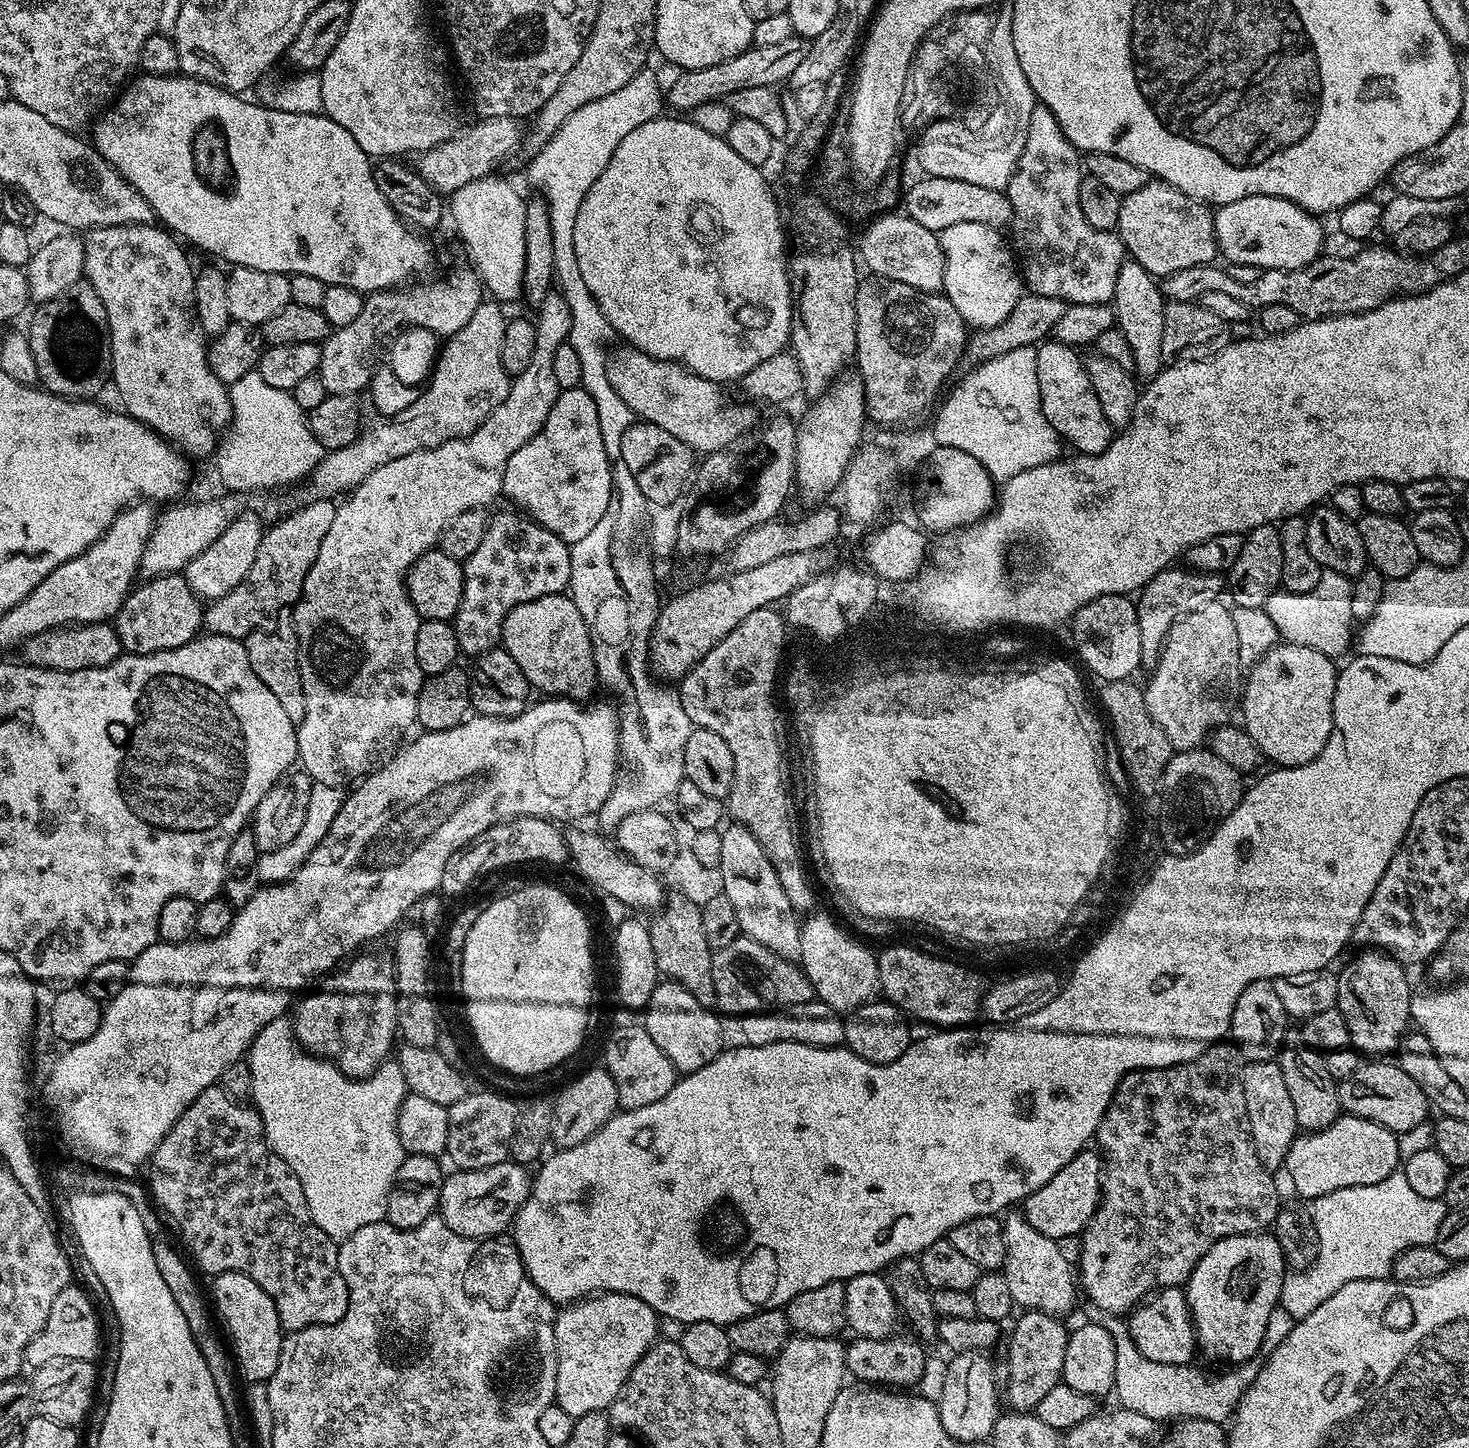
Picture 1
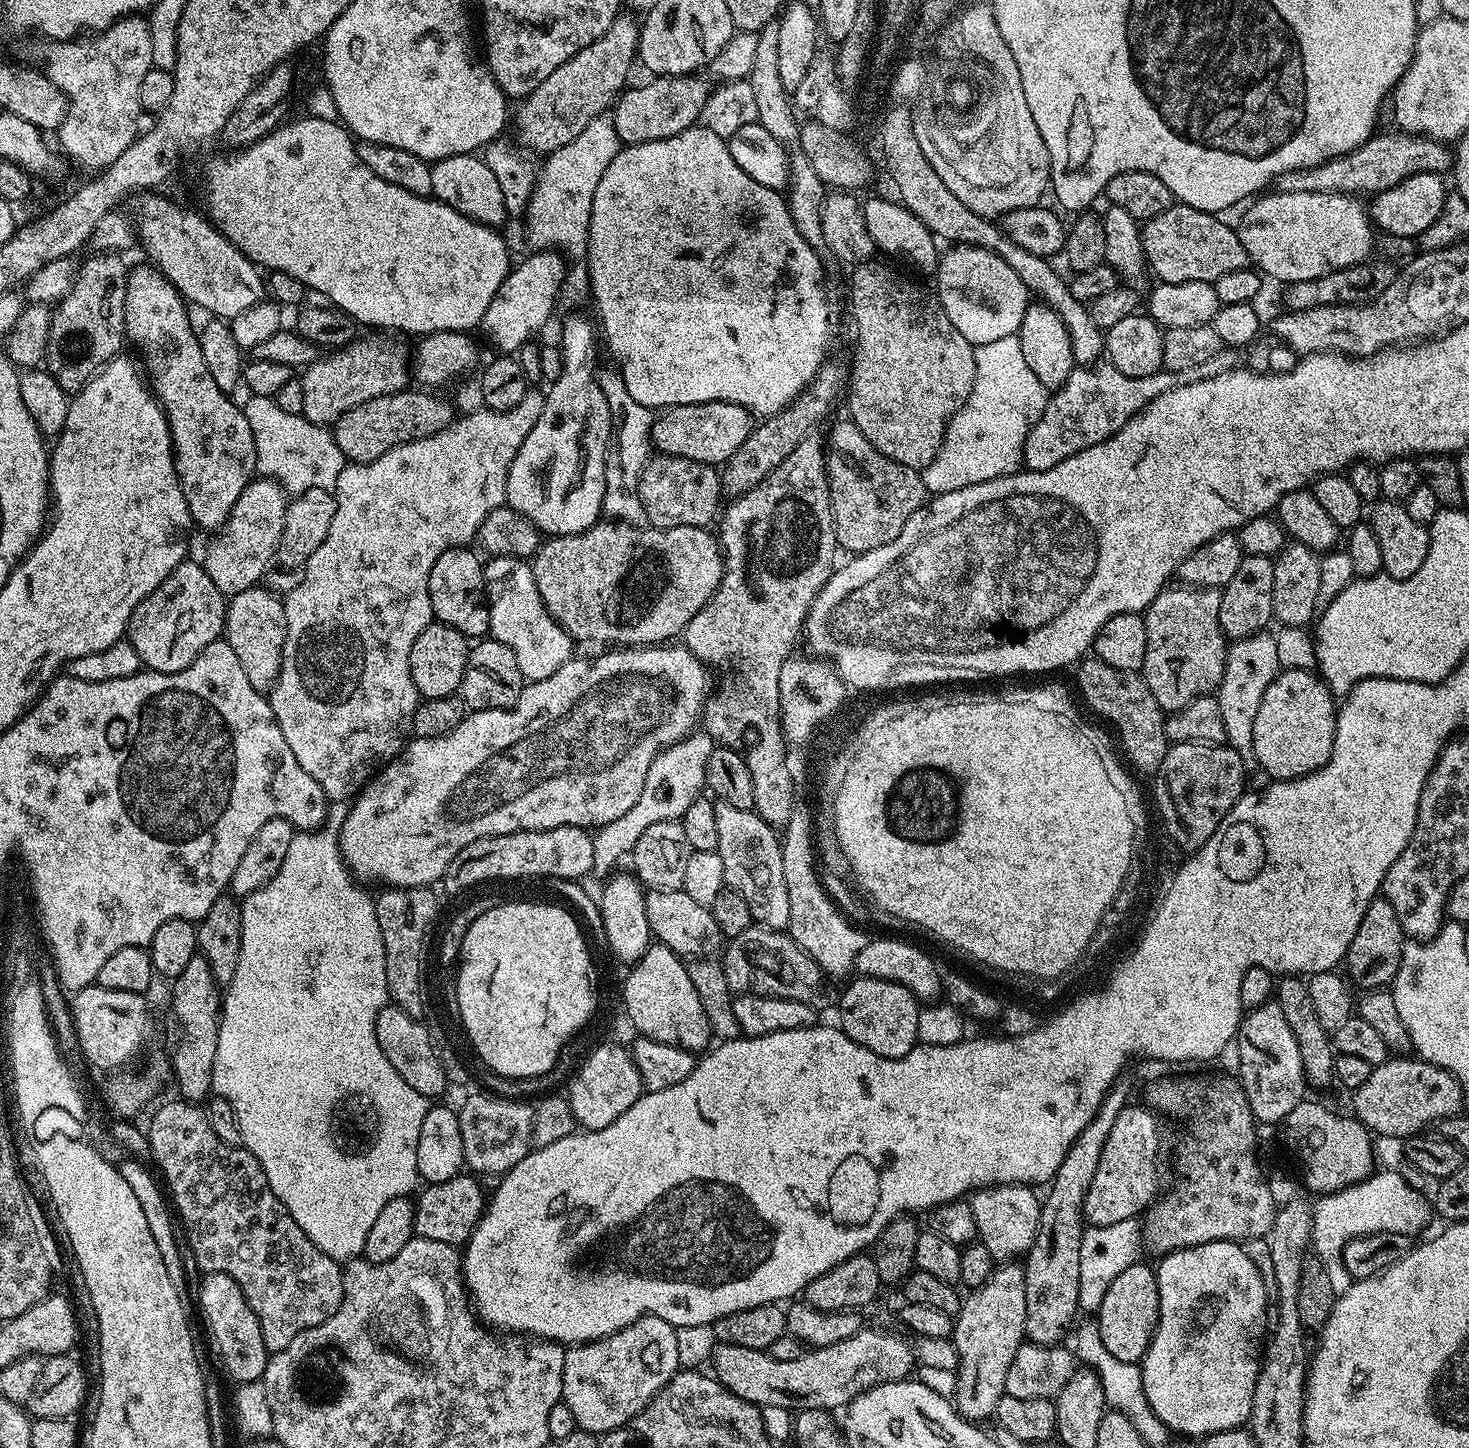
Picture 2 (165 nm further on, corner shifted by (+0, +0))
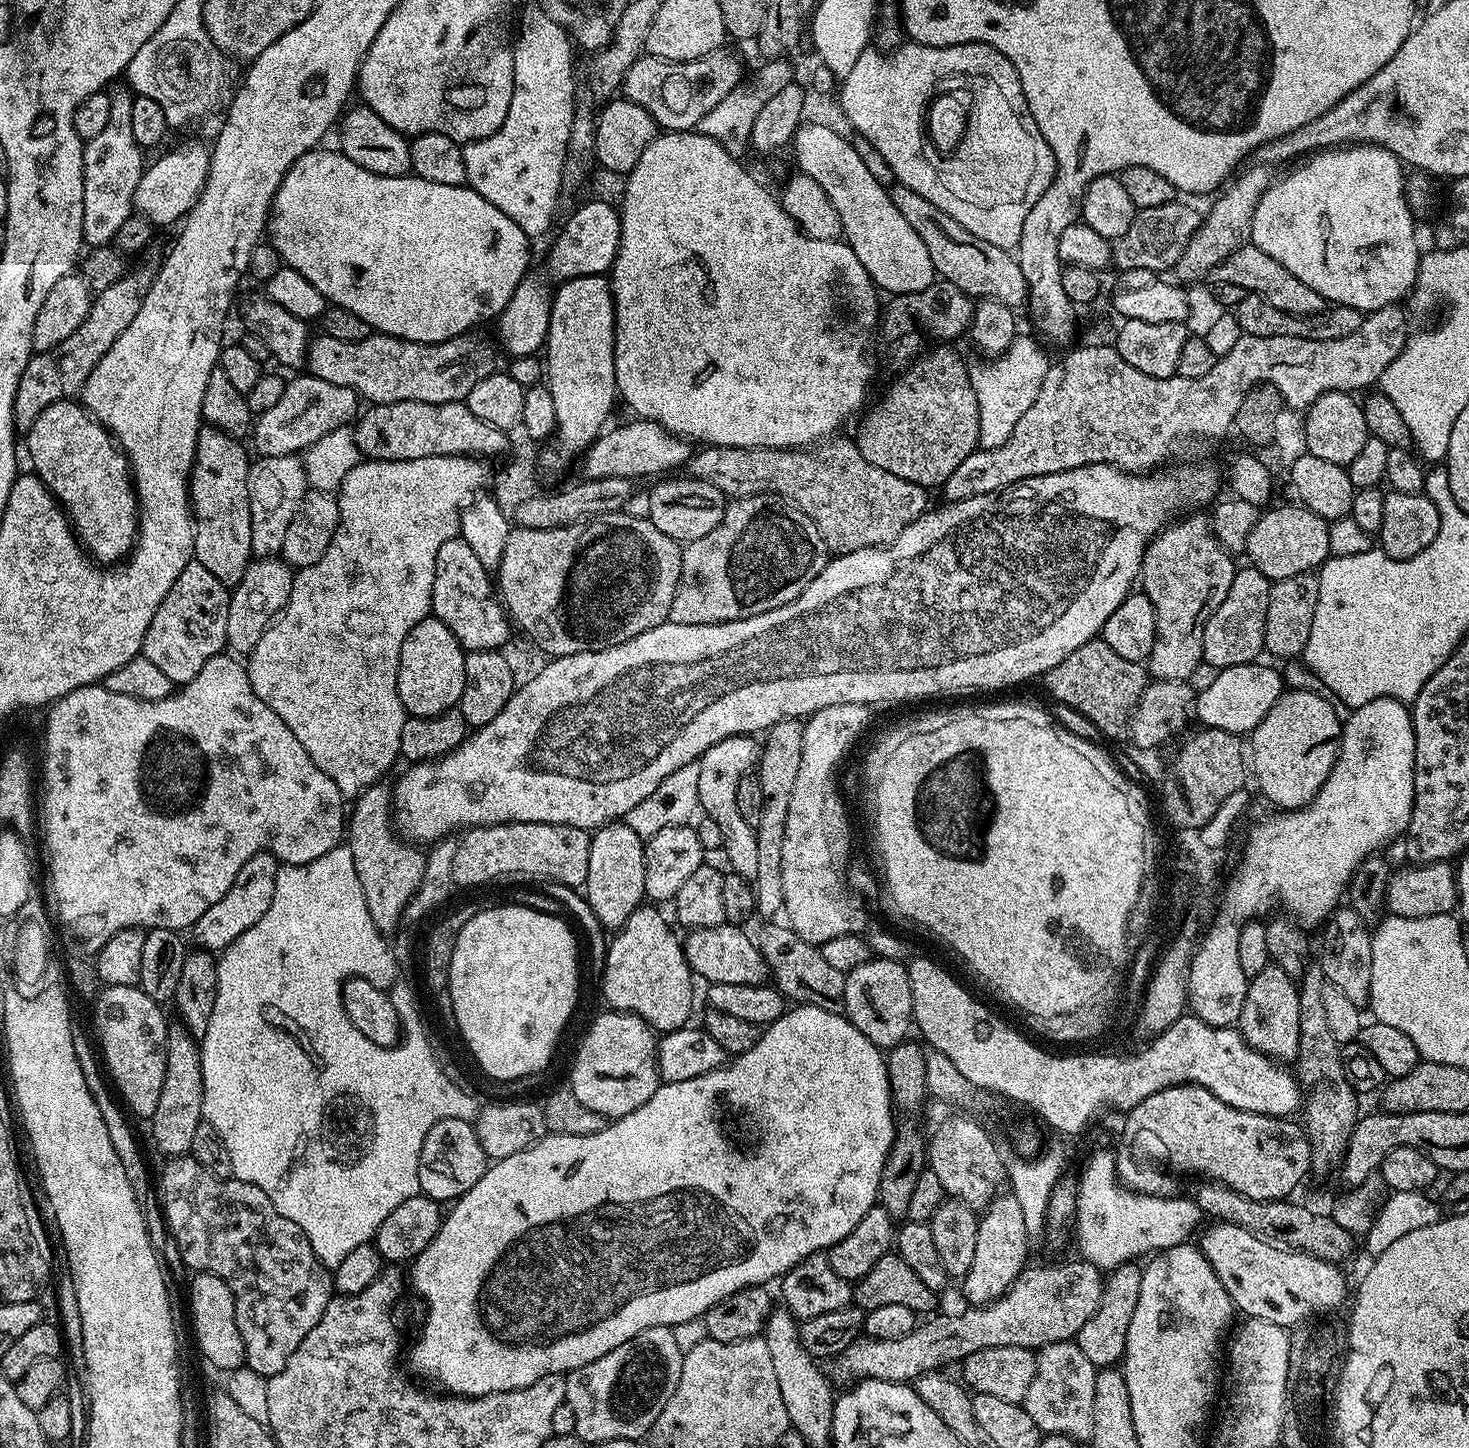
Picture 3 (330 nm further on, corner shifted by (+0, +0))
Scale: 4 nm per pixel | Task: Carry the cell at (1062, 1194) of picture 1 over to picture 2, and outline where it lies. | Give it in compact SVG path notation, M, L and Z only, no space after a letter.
M1125 1106L1114 1118L1114 1126L1102 1146L1098 1168L1084 1199L1083 1214L1094 1227L1114 1226L1123 1220L1139 1217L1153 1200L1161 1195L1160 1188L1160 1124L1157 1113L1147 1107Z

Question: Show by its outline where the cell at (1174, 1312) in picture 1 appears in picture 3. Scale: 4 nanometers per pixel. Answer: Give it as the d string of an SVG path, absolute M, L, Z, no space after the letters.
M1136 1262L1118 1265L1109 1271L1104 1281L1102 1302L1098 1310L1094 1310L1094 1318L1090 1318L1090 1322L1086 1322L1082 1330L1078 1330L1075 1342L1097 1370L1119 1365L1124 1359L1126 1334L1130 1334L1130 1322L1134 1318L1135 1308L1138 1307L1143 1273L1143 1267Z

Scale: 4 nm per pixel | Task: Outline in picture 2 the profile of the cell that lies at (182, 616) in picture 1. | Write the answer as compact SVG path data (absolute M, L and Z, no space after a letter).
M186 558L158 586L158 590L143 600L134 610L128 623L126 638L138 650L138 658L145 669L153 672L186 670L206 646L224 634L226 597L214 586L203 563Z

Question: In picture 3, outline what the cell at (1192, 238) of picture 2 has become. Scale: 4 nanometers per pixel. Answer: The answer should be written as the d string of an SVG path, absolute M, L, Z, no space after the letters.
M1251 242L1234 250L1234 254L1230 254L1230 258L1226 258L1216 267L1214 280L1217 284L1229 283L1240 286L1253 296L1265 296L1270 302L1270 306L1278 306L1278 310L1291 316L1317 316L1326 307L1326 302L1322 298L1322 294L1318 294L1318 290L1310 290L1310 286L1306 286L1306 282L1302 282L1302 278L1294 278L1294 274L1290 274L1290 270L1286 270L1286 266L1282 266L1282 262L1274 262L1274 258L1270 258L1270 254L1258 250L1258 246Z

